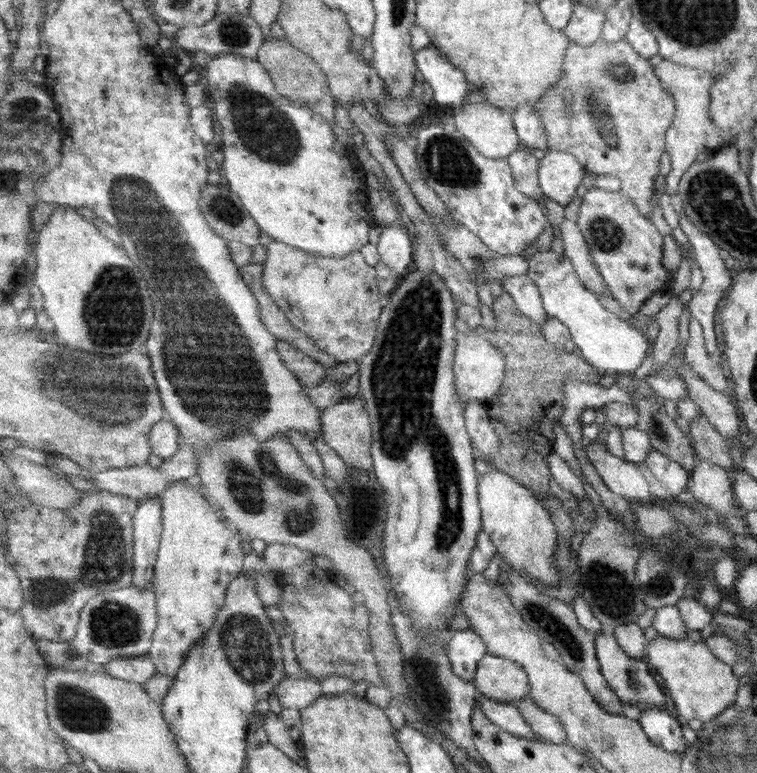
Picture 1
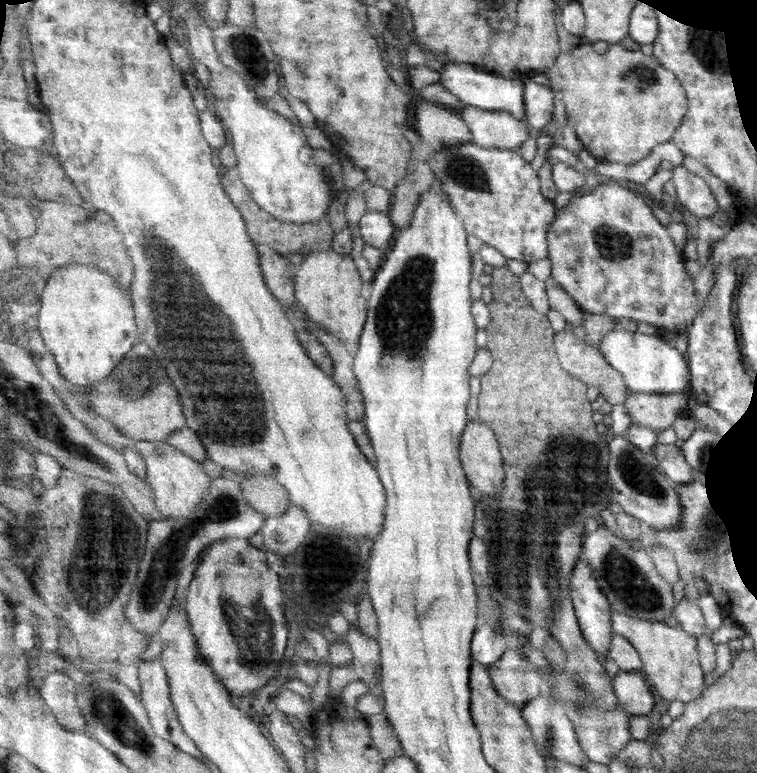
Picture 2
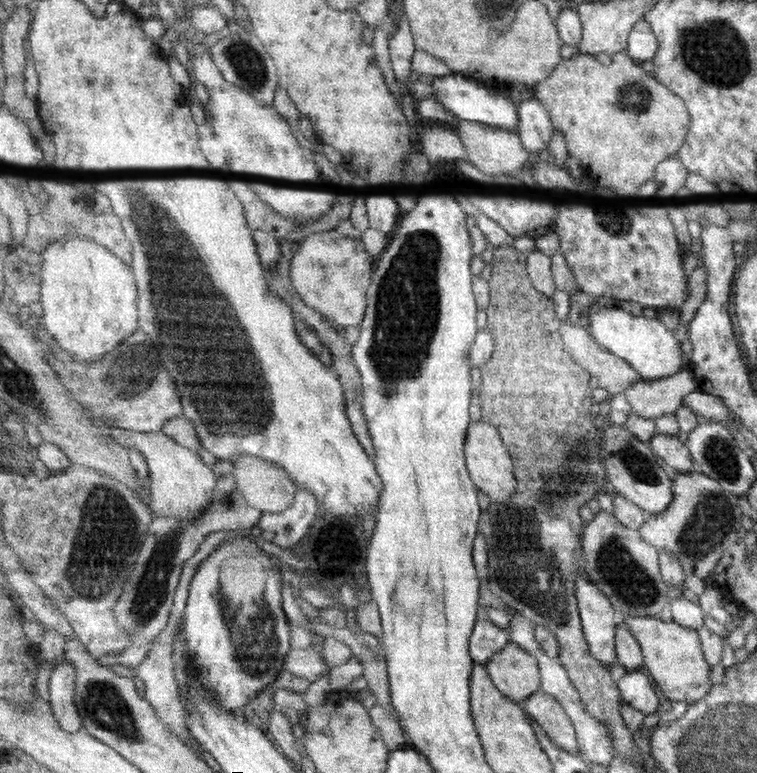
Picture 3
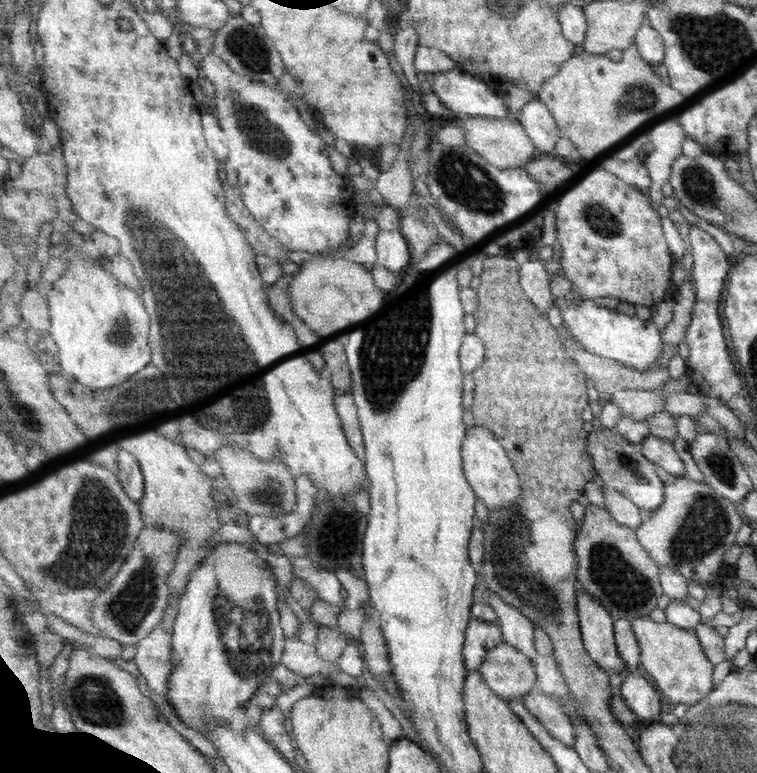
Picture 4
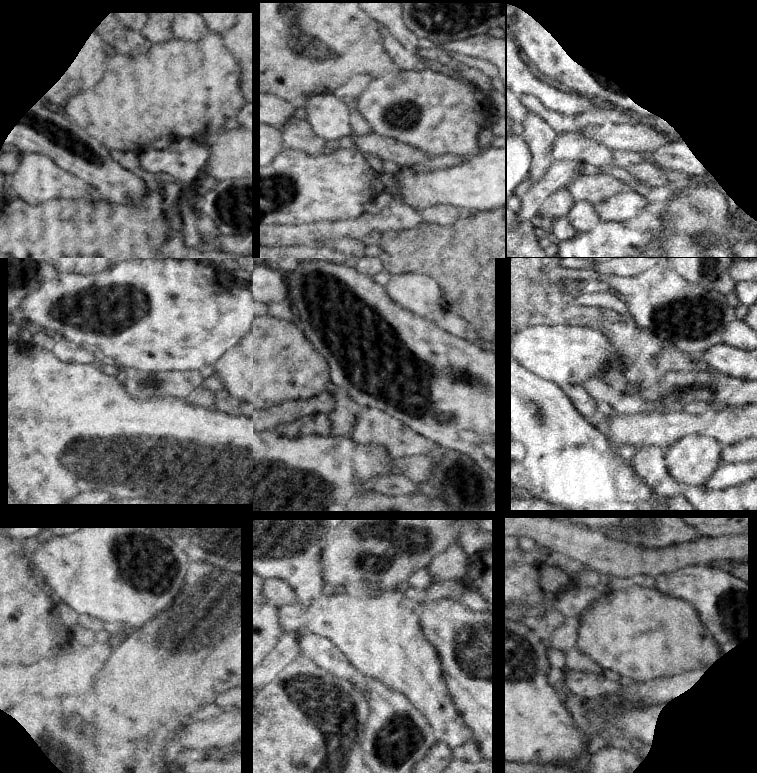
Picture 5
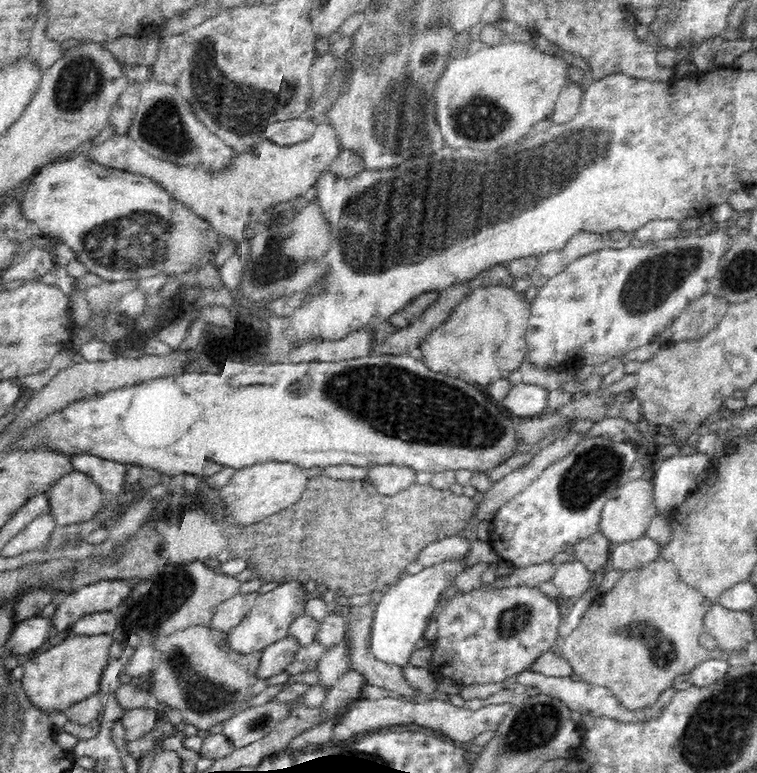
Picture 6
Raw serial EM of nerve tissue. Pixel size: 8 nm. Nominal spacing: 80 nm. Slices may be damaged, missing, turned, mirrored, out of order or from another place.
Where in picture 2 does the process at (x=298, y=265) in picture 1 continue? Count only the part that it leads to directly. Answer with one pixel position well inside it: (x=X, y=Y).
(x=329, y=286)

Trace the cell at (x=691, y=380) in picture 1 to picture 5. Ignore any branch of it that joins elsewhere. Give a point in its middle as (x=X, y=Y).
(x=627, y=136)

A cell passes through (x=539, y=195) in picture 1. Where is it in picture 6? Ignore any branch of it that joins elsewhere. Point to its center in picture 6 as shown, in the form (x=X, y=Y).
(x=594, y=552)

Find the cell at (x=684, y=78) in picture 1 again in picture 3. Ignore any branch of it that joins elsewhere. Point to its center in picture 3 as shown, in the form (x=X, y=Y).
(x=672, y=174)

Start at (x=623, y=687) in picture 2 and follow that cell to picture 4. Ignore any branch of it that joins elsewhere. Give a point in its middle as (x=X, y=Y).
(x=641, y=696)

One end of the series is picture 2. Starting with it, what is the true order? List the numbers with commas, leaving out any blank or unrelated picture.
2, 3, 4, 6, 5, 1

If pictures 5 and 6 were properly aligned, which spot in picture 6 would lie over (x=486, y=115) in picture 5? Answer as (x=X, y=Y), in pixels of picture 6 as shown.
(x=443, y=664)

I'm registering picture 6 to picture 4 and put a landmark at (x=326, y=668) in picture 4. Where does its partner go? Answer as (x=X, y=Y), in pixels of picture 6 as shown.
(x=90, y=323)

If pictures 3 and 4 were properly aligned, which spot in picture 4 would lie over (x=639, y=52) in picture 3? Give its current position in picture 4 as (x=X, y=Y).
(x=647, y=52)

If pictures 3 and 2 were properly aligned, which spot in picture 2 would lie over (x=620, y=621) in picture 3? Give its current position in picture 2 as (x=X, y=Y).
(x=620, y=627)

